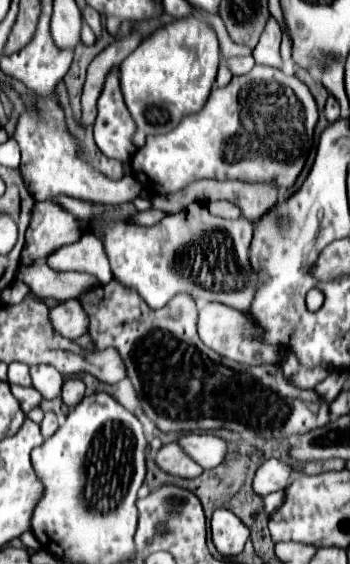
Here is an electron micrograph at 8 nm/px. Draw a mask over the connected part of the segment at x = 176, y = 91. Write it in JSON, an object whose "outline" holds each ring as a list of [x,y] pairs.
{"outline":[[[196,16],[174,20],[146,36],[134,54],[120,64],[120,86],[126,106],[138,126],[134,144],[144,146],[146,136],[166,134],[188,114],[202,110],[214,86],[220,62],[220,44],[210,24]]]}

